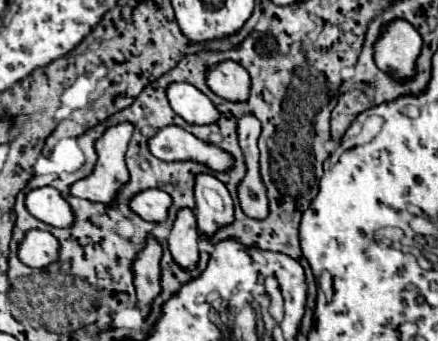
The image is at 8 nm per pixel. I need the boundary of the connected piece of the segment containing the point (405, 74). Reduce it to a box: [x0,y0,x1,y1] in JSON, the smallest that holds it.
[374,20,422,80]

